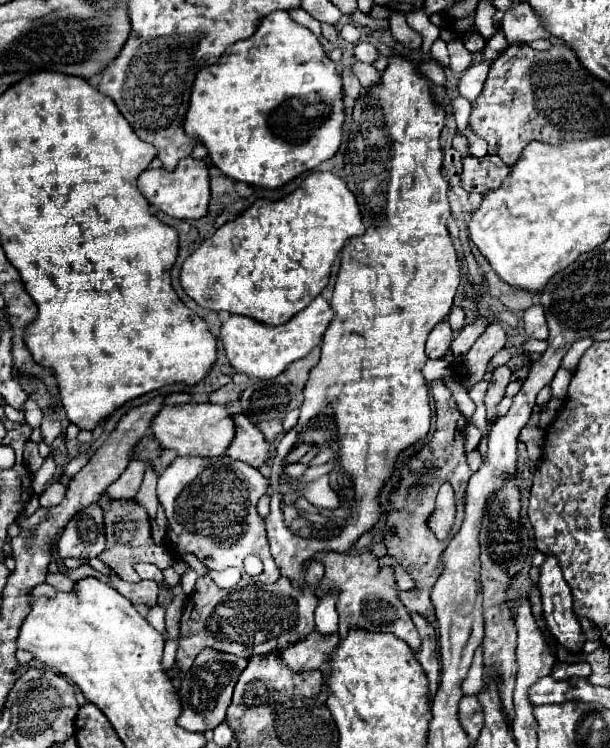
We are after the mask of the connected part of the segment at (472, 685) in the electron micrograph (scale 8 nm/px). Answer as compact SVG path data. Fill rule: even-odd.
M478 647L473 657L473 664L469 668L469 674L463 680L463 684L461 684L461 690L463 690L464 695L476 695L483 688L483 684L485 684L483 672L485 672L483 650L482 647Z

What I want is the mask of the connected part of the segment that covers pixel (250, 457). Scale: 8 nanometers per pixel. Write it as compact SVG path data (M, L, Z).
M233 414L235 422L235 438L231 442L231 448L225 450L225 454L233 460L243 460L255 468L261 468L267 458L271 446L265 442L263 434L247 420L245 414Z

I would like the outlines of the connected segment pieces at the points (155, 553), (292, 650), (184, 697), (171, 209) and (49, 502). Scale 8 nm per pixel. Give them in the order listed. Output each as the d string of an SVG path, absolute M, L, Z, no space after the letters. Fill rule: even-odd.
M107 494L101 496L101 508L105 512L105 530L107 530L107 548L101 552L101 560L123 580L139 582L139 574L135 572L137 562L151 562L159 570L165 570L173 564L173 556L167 556L165 546L157 546L151 540L151 526L149 516L141 504L135 500L111 500Z
M313 630L303 640L287 648L281 648L279 660L295 672L317 670L321 668L323 658L337 646L337 642L339 642L337 634L319 634L317 630Z
M211 648L201 650L191 670L183 674L183 680L181 680L179 698L181 698L183 712L177 724L189 732L205 732L219 726L225 718L227 706L231 704L231 694L239 674L243 672L243 666L247 666L247 658L239 658L235 654L223 654Z
M183 158L175 170L153 170L147 168L145 174L137 178L137 186L145 200L159 208L161 212L173 216L173 218L203 218L209 204L209 172L207 164L203 160L195 158Z
M53 482L53 484L49 484L49 486L43 490L43 494L39 496L41 506L45 506L45 508L53 508L53 506L57 506L63 498L65 498L65 486L63 486L61 482Z

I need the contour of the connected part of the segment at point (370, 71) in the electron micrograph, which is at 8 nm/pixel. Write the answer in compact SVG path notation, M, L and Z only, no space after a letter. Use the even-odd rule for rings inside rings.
M353 58L353 62L349 64L351 70L357 74L357 78L361 80L361 86L373 86L373 84L379 84L379 72L371 66L371 64L365 64L365 62L359 62Z

